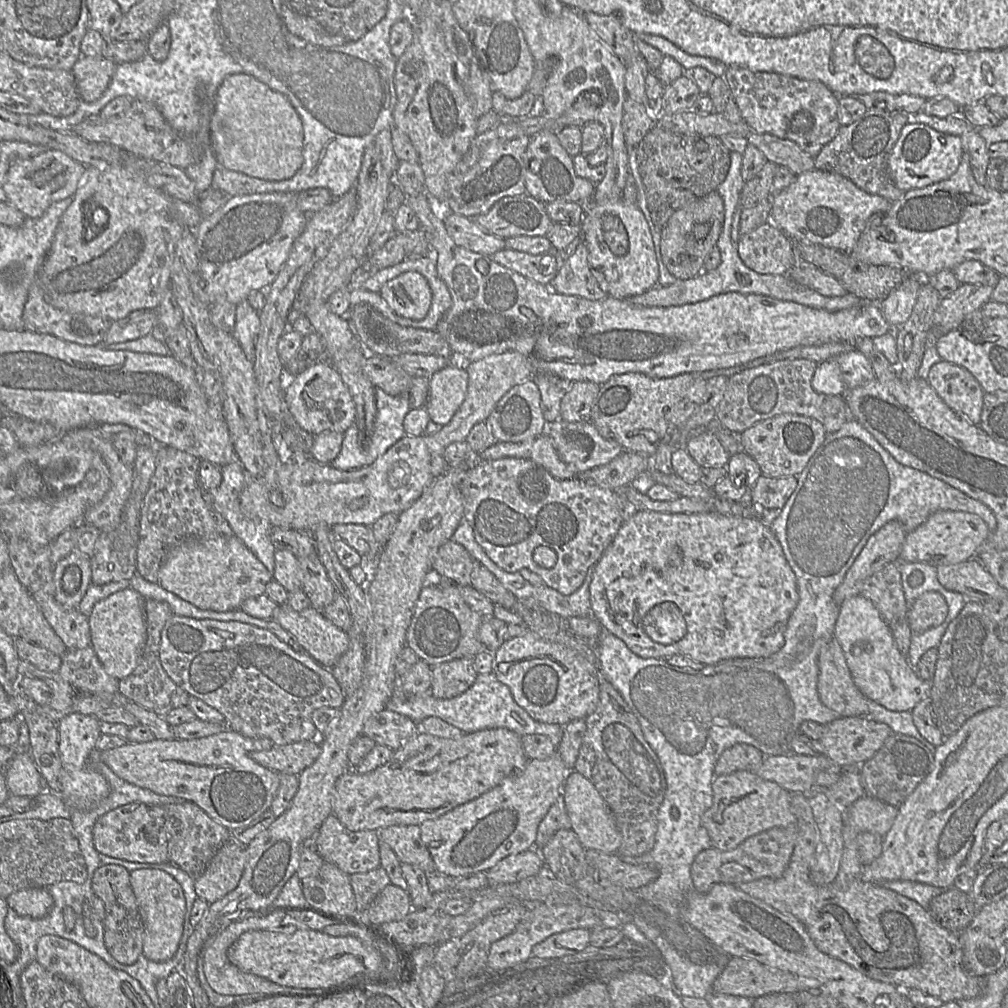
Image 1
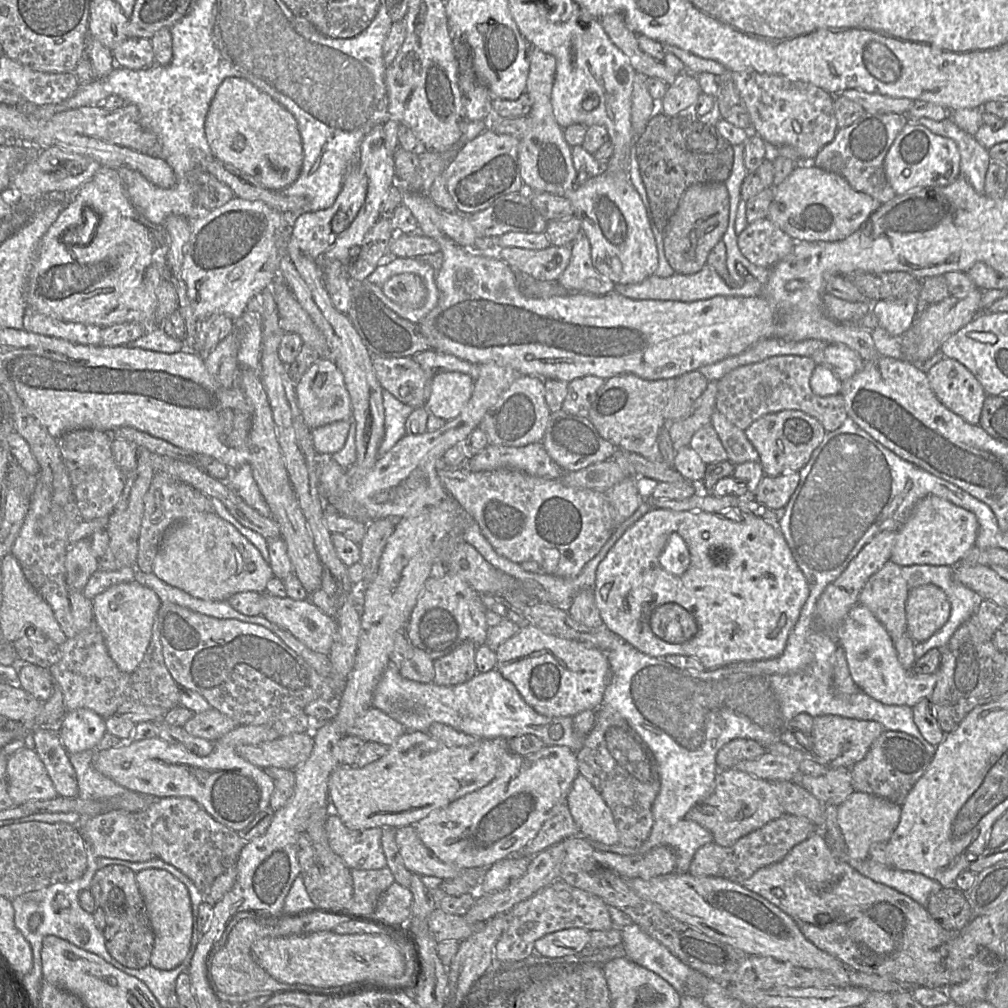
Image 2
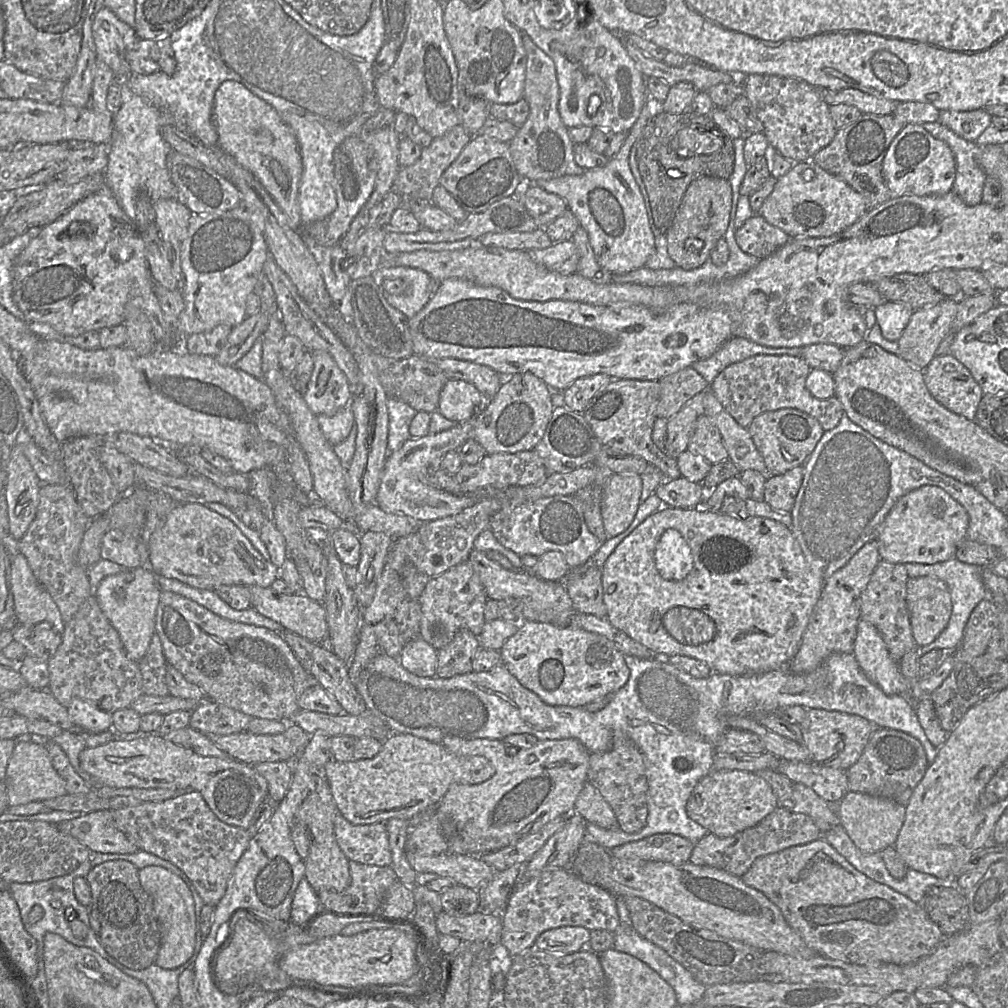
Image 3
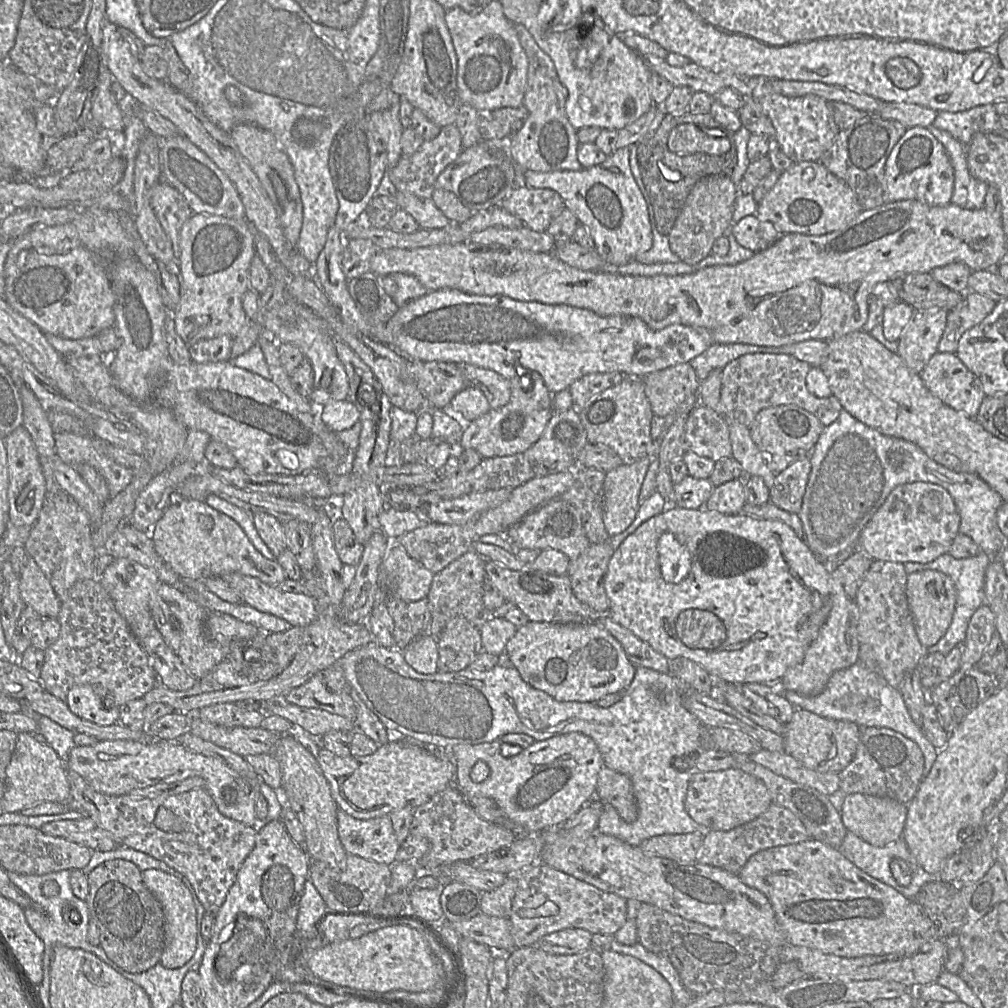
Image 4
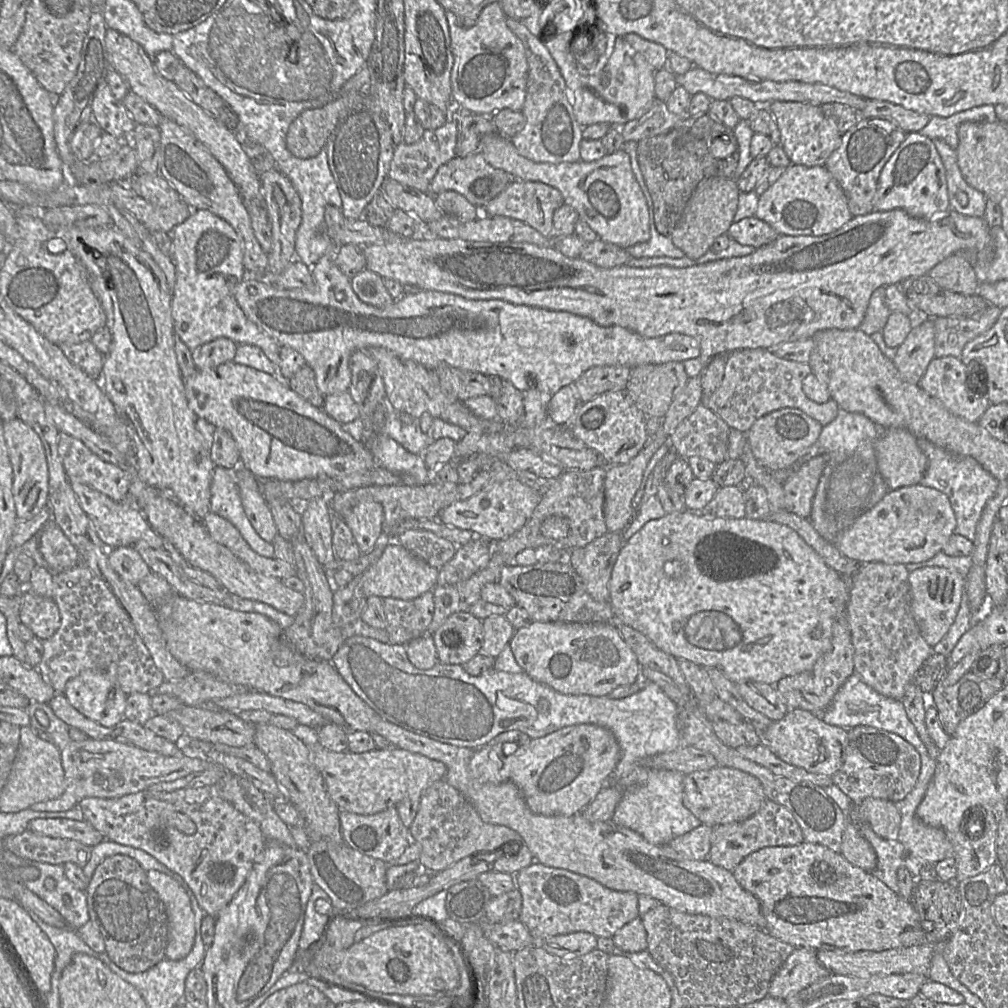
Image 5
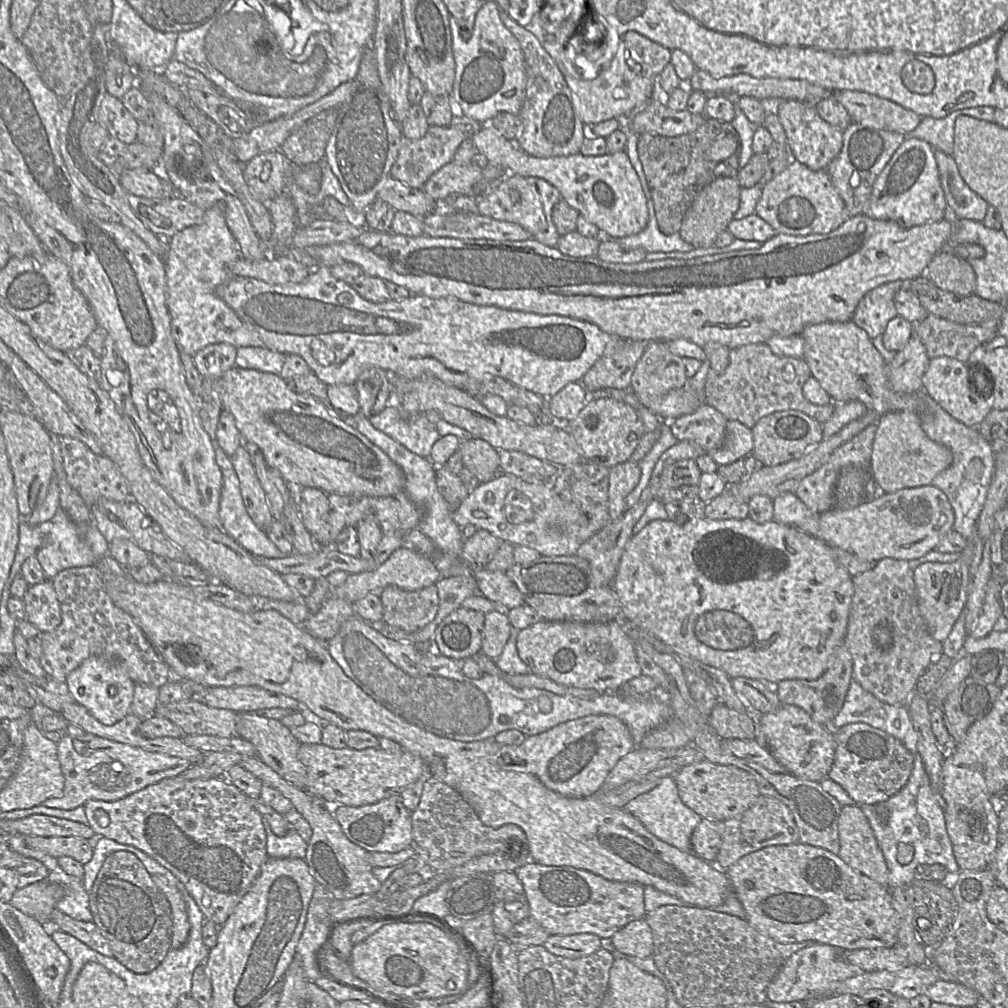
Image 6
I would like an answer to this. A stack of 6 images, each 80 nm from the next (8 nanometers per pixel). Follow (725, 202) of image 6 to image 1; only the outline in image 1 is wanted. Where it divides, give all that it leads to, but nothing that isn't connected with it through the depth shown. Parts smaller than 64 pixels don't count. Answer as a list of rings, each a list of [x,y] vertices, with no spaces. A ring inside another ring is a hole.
[[[716,191],[675,211],[661,232],[660,251],[668,271],[677,280],[696,277],[703,271],[708,253],[716,246],[724,221],[724,202]]]

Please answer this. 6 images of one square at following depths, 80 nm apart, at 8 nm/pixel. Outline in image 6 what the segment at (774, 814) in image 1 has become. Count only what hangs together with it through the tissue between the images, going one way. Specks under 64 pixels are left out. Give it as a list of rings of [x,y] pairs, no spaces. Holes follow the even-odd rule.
[[[702,760],[680,768],[674,777],[682,801],[702,818],[713,821],[726,821],[745,812],[760,796],[754,777],[732,765]]]

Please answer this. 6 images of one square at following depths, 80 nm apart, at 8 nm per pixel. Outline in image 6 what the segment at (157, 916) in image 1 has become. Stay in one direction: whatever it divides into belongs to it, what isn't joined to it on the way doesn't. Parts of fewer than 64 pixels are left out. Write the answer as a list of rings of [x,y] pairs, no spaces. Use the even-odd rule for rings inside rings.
[[[151,876],[170,903],[173,919],[171,948],[179,949],[186,943],[190,931],[186,902],[179,889],[170,884],[164,876]]]

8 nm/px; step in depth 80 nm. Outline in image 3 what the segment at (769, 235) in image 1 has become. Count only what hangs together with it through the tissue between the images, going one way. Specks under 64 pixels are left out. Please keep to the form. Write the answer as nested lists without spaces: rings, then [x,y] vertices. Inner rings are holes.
[[[755,214],[735,230],[740,249],[758,259],[764,259],[784,246],[790,237],[781,229],[769,224],[762,216]]]

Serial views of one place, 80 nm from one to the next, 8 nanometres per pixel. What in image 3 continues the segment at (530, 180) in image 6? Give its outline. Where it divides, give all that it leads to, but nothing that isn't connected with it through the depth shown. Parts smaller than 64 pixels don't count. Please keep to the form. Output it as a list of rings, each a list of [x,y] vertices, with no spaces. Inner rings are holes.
[[[535,184],[530,185],[523,195],[518,196],[518,200],[541,229],[546,228],[568,210],[568,205],[563,198],[545,191]]]

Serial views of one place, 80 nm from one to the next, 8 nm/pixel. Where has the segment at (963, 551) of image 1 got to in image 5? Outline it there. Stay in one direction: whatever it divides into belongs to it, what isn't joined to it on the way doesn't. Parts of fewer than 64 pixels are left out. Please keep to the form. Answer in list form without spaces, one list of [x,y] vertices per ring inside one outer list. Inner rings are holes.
[[[916,484],[889,490],[870,510],[844,530],[833,543],[858,563],[919,563],[941,552],[954,533],[956,517],[941,491]]]

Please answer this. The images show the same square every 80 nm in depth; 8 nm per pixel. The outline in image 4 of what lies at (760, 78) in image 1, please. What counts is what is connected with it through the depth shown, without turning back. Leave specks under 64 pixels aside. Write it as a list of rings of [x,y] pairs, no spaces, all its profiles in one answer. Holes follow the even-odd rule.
[[[758,85],[751,98],[761,106],[775,128],[774,145],[778,146],[793,163],[820,161],[840,131],[832,111],[829,110],[828,101],[821,96],[807,94],[788,97]]]

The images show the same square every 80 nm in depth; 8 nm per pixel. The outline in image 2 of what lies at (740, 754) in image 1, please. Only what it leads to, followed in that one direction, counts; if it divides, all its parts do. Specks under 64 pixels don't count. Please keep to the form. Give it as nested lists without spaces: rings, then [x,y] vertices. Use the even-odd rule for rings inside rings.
[[[738,738],[725,744],[717,753],[716,763],[719,770],[735,768],[744,760],[755,760],[761,757],[766,748],[752,739]]]

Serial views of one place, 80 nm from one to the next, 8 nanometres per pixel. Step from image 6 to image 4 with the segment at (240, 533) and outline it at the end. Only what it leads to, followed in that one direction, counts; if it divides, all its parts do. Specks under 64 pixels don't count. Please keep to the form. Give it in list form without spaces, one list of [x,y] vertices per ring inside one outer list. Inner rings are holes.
[[[211,494],[205,499],[206,503],[212,508],[226,514],[232,518],[244,531],[253,546],[268,560],[274,560],[275,557],[271,550],[259,536],[254,527],[252,516],[244,509]]]

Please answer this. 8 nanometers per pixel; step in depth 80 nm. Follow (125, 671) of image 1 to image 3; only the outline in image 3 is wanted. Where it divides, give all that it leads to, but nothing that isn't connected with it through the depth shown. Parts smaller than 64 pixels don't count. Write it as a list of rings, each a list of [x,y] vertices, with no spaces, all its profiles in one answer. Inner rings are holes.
[[[147,567],[126,568],[105,577],[94,590],[97,602],[119,634],[127,657],[139,662],[145,655],[155,633],[156,610],[161,590],[156,575]]]

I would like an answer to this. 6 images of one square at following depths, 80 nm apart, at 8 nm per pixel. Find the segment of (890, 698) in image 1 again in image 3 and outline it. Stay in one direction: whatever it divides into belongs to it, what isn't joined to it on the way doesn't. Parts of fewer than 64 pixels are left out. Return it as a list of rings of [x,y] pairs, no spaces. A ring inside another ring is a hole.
[[[860,619],[857,625],[852,654],[868,679],[876,684],[886,695],[902,695],[912,702],[928,698],[949,676],[954,665],[954,653],[948,652],[938,668],[930,676],[916,679],[916,681],[907,680],[901,673],[899,663],[891,657],[878,630],[863,619]]]

